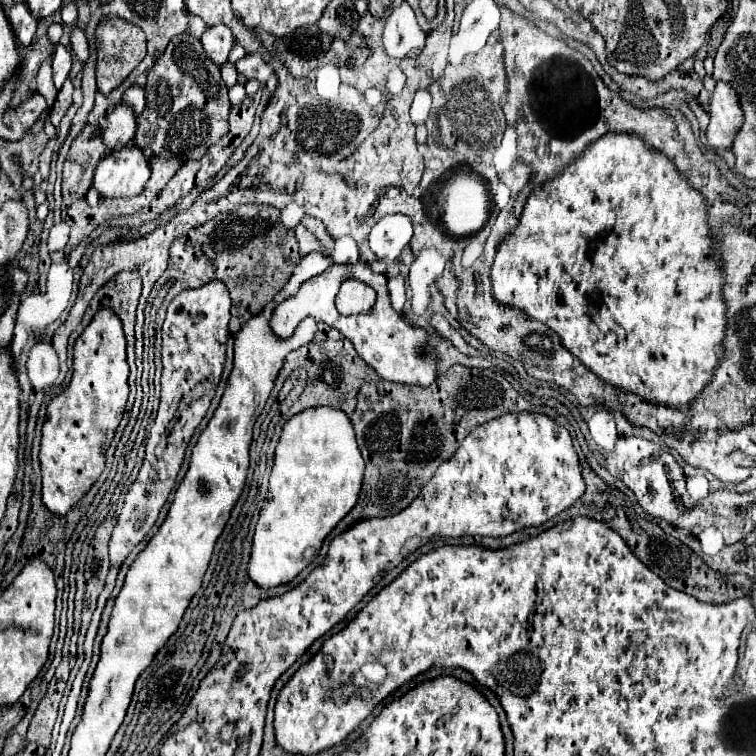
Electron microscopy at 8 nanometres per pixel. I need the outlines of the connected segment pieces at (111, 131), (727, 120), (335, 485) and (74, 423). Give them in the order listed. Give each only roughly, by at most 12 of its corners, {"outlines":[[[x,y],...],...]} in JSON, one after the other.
{"outlines":[[[120,103],[108,113],[102,131],[110,151],[134,139],[136,117]],[[716,83],[708,145],[730,149],[744,117],[736,91]],[[350,417],[286,421],[250,579],[292,581],[356,505]],[[100,309],[48,403],[42,503],[66,515],[104,471],[128,399],[122,321]]]}

